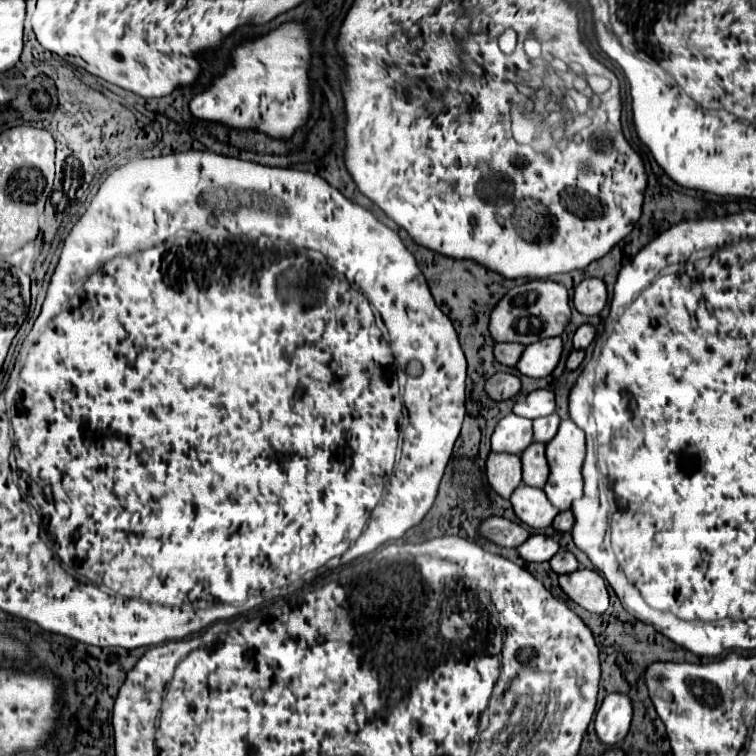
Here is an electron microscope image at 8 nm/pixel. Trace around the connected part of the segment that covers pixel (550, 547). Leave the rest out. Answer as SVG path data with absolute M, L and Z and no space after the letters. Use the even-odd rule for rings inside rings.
M532 533L532 537L528 541L524 541L524 545L516 547L518 555L524 561L548 561L552 557L552 553L556 553L560 549L560 545L552 539L546 537L542 533Z

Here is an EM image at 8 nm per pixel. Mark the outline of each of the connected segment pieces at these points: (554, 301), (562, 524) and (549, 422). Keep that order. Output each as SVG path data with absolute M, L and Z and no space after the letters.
M536 279L516 285L498 301L490 313L488 331L496 343L530 345L534 341L560 335L570 321L570 313L572 309L568 303L568 291L554 281Z
M562 511L562 513L558 513L558 515L554 517L554 521L552 521L552 527L554 527L556 531L570 531L572 525L574 525L572 511Z
M556 413L548 415L548 417L540 417L534 421L534 441L544 441L548 443L556 431L558 431L558 425L560 425L560 417Z

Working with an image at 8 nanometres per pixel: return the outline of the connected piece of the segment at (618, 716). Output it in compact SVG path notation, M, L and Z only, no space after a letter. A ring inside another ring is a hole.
M612 693L596 713L596 737L606 747L616 747L628 733L632 721L632 703L626 695Z

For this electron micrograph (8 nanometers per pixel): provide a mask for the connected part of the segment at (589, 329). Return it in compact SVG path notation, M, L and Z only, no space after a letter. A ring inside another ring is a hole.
M582 325L582 327L578 327L578 331L574 333L574 339L572 339L574 349L586 349L586 347L592 343L594 333L596 333L596 329L594 329L592 325Z

